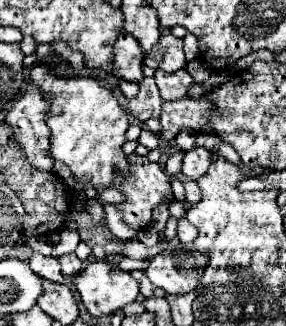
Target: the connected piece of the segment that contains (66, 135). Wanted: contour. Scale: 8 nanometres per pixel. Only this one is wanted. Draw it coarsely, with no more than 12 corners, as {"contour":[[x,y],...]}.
{"contour":[[30,74],[50,104],[50,154],[74,178],[126,174],[130,122],[96,78]]}

